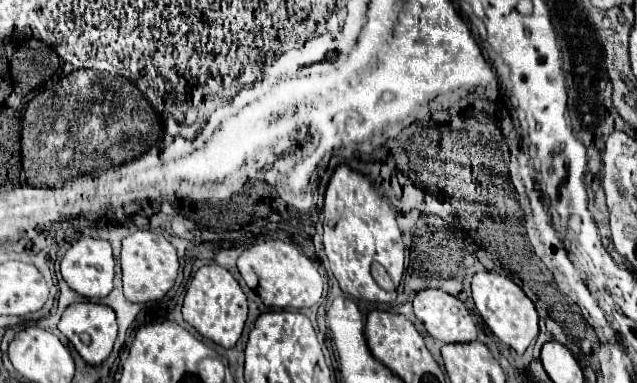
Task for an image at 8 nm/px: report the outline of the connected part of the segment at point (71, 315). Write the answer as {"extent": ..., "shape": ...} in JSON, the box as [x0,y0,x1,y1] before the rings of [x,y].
{"extent":[57,302,117,364],"shape":[[[81,302],[81,304],[71,304],[57,328],[63,332],[63,336],[67,336],[67,340],[75,346],[75,350],[81,354],[81,358],[87,362],[87,364],[101,364],[103,360],[109,358],[111,350],[113,350],[113,344],[115,344],[115,338],[117,338],[117,318],[115,318],[115,312],[105,306],[105,304],[93,304],[93,302]]]}

